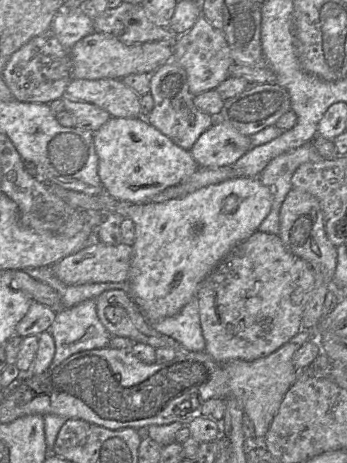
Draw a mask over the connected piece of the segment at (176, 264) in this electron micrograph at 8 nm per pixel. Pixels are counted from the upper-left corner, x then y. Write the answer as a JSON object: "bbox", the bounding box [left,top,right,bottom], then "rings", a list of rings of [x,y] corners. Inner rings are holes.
{"bbox":[48,177,272,323],"rings":[[[237,177],[219,184],[198,189],[183,198],[161,203],[130,203],[120,201],[106,192],[87,195],[48,184],[48,189],[73,208],[95,210],[102,213],[118,213],[129,218],[135,226],[135,239],[132,243],[132,256],[129,272],[129,295],[136,303],[145,319],[156,323],[164,318],[176,315],[196,295],[203,280],[230,250],[248,239],[257,230],[271,210],[272,194],[258,178]]]}

